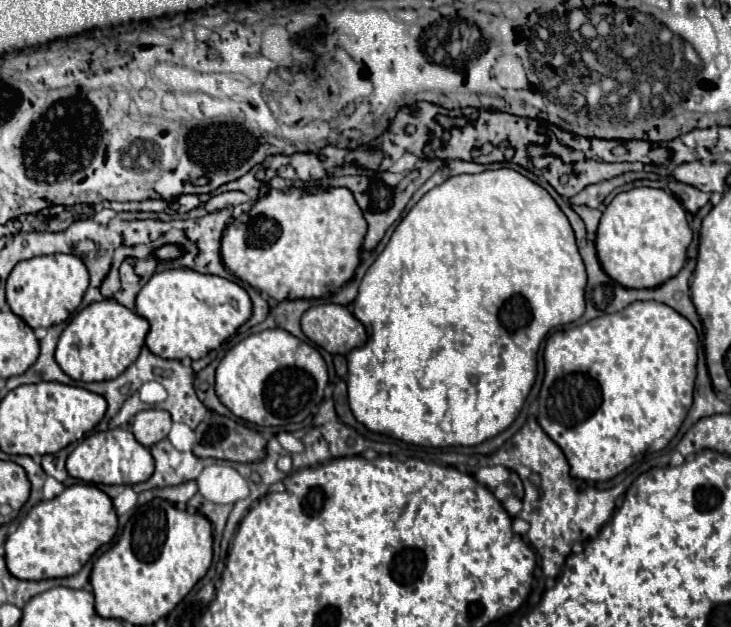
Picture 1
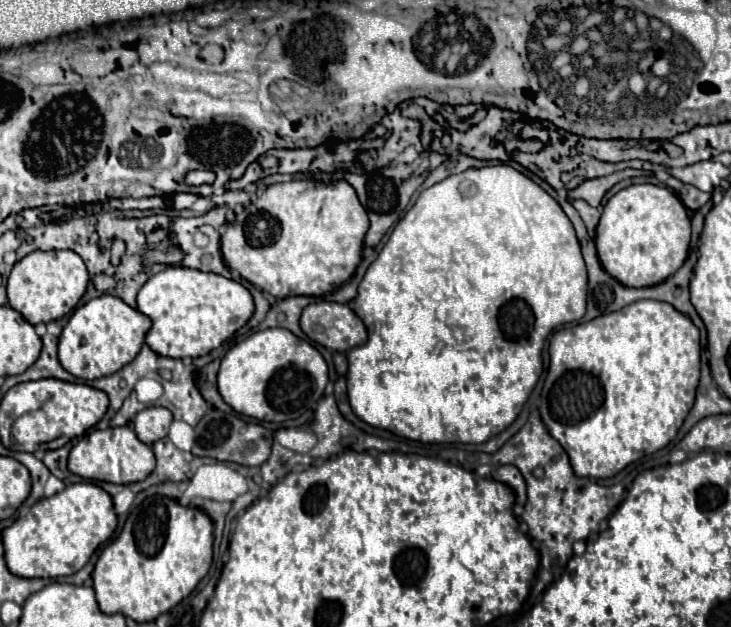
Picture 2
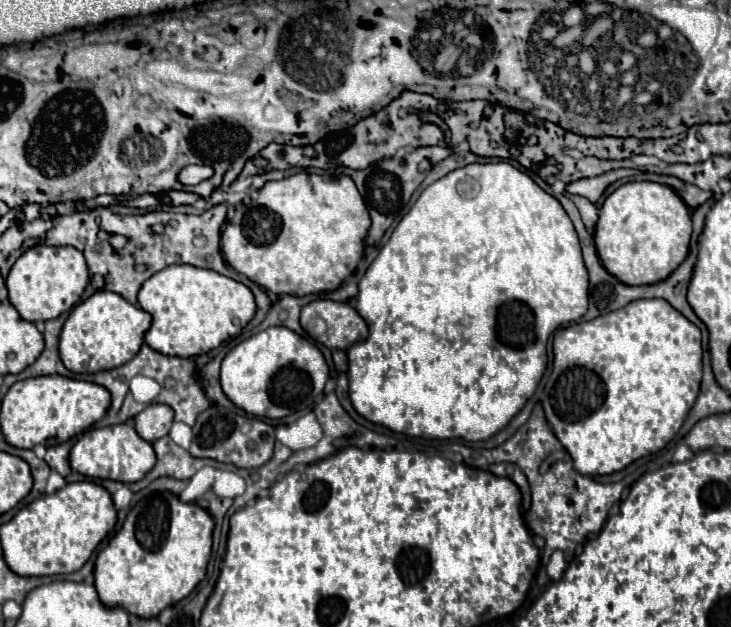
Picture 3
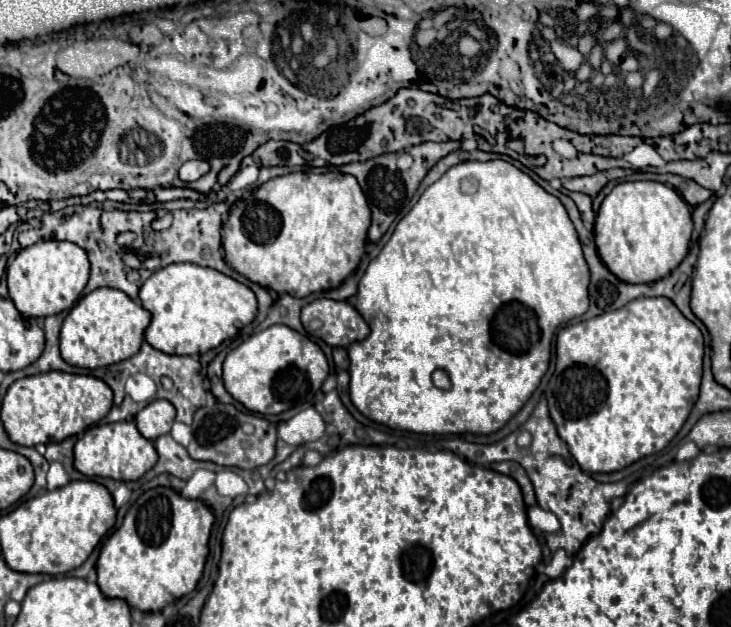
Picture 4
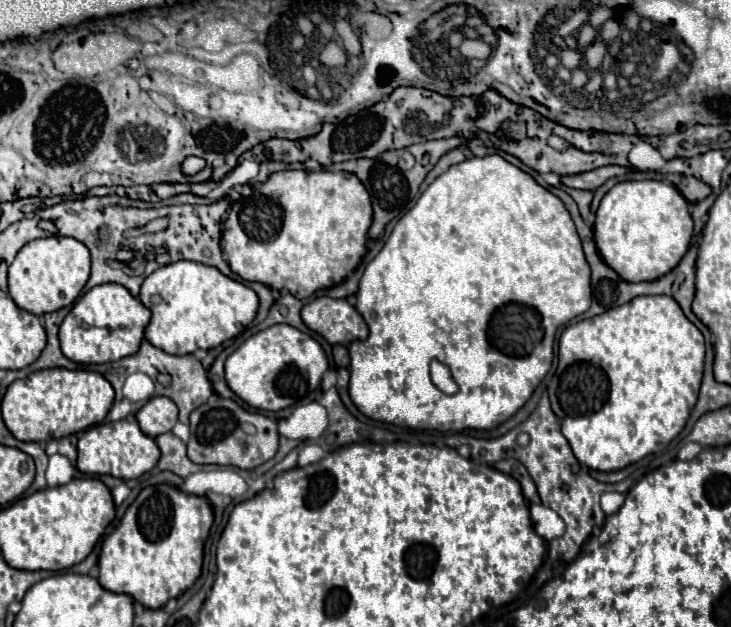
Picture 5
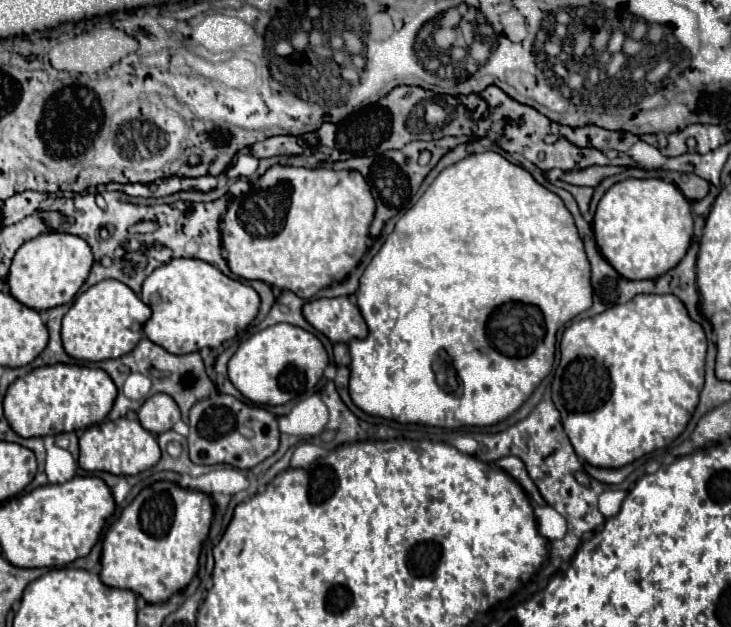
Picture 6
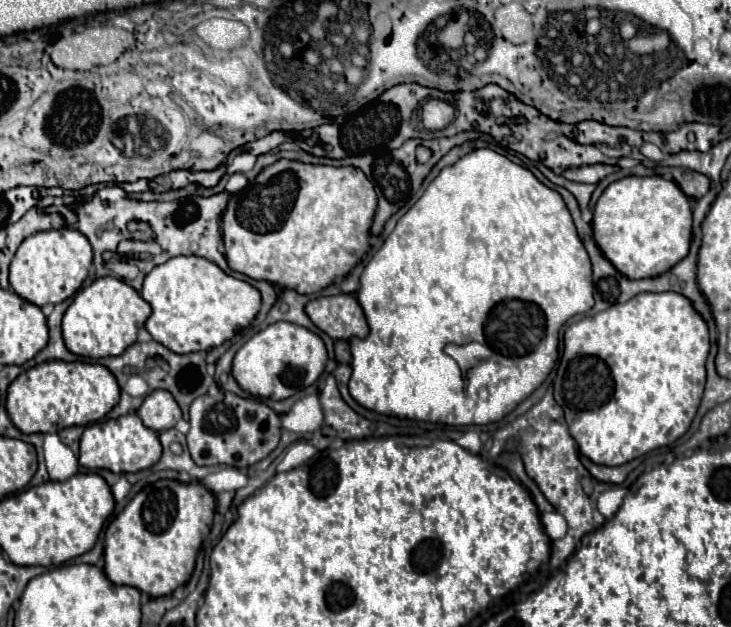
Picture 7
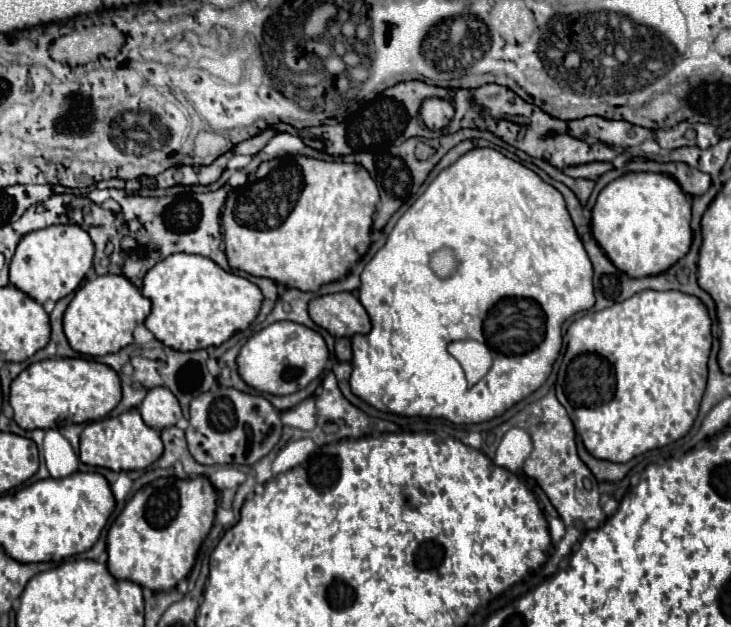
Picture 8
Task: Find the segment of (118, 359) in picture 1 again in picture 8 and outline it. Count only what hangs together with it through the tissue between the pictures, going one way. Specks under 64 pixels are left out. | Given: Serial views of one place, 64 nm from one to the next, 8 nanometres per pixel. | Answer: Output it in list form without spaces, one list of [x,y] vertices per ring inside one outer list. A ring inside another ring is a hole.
[[[104,274],[94,280],[86,280],[82,288],[76,290],[72,302],[64,312],[64,334],[72,350],[86,356],[106,356],[116,354],[124,346],[134,342],[134,328],[146,320],[150,314],[150,300],[120,274]]]

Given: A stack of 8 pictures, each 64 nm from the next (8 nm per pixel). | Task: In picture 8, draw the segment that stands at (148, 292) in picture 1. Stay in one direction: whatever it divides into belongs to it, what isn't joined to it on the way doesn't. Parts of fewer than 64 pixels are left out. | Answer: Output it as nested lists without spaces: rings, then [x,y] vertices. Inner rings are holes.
[[[172,254],[144,276],[142,294],[152,302],[146,328],[168,348],[192,352],[220,346],[236,332],[246,330],[258,316],[262,292],[250,280],[224,272],[216,262],[196,254]]]

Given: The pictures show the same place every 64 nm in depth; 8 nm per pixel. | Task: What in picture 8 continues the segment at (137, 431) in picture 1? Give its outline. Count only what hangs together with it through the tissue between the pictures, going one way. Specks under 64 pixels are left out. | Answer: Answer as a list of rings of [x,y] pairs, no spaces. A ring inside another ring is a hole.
[[[152,388],[148,390],[146,398],[142,400],[138,408],[142,420],[156,430],[164,430],[168,426],[174,426],[182,418],[180,404],[168,388]]]

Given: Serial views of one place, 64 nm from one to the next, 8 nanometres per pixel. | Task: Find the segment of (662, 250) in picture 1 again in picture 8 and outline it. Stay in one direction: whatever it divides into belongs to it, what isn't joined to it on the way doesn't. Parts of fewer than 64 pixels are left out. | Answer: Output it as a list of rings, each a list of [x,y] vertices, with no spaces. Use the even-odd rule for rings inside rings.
[[[630,172],[600,192],[592,208],[592,234],[620,272],[644,278],[666,272],[686,256],[692,242],[690,218],[690,202],[676,180],[654,172]]]

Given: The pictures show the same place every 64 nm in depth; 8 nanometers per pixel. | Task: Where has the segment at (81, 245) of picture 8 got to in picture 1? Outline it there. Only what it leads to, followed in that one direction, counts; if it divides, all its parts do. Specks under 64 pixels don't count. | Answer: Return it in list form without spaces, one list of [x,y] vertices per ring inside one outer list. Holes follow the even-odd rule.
[[[50,254],[24,260],[14,266],[6,280],[6,302],[32,330],[66,322],[80,306],[88,290],[88,270],[76,254]]]

